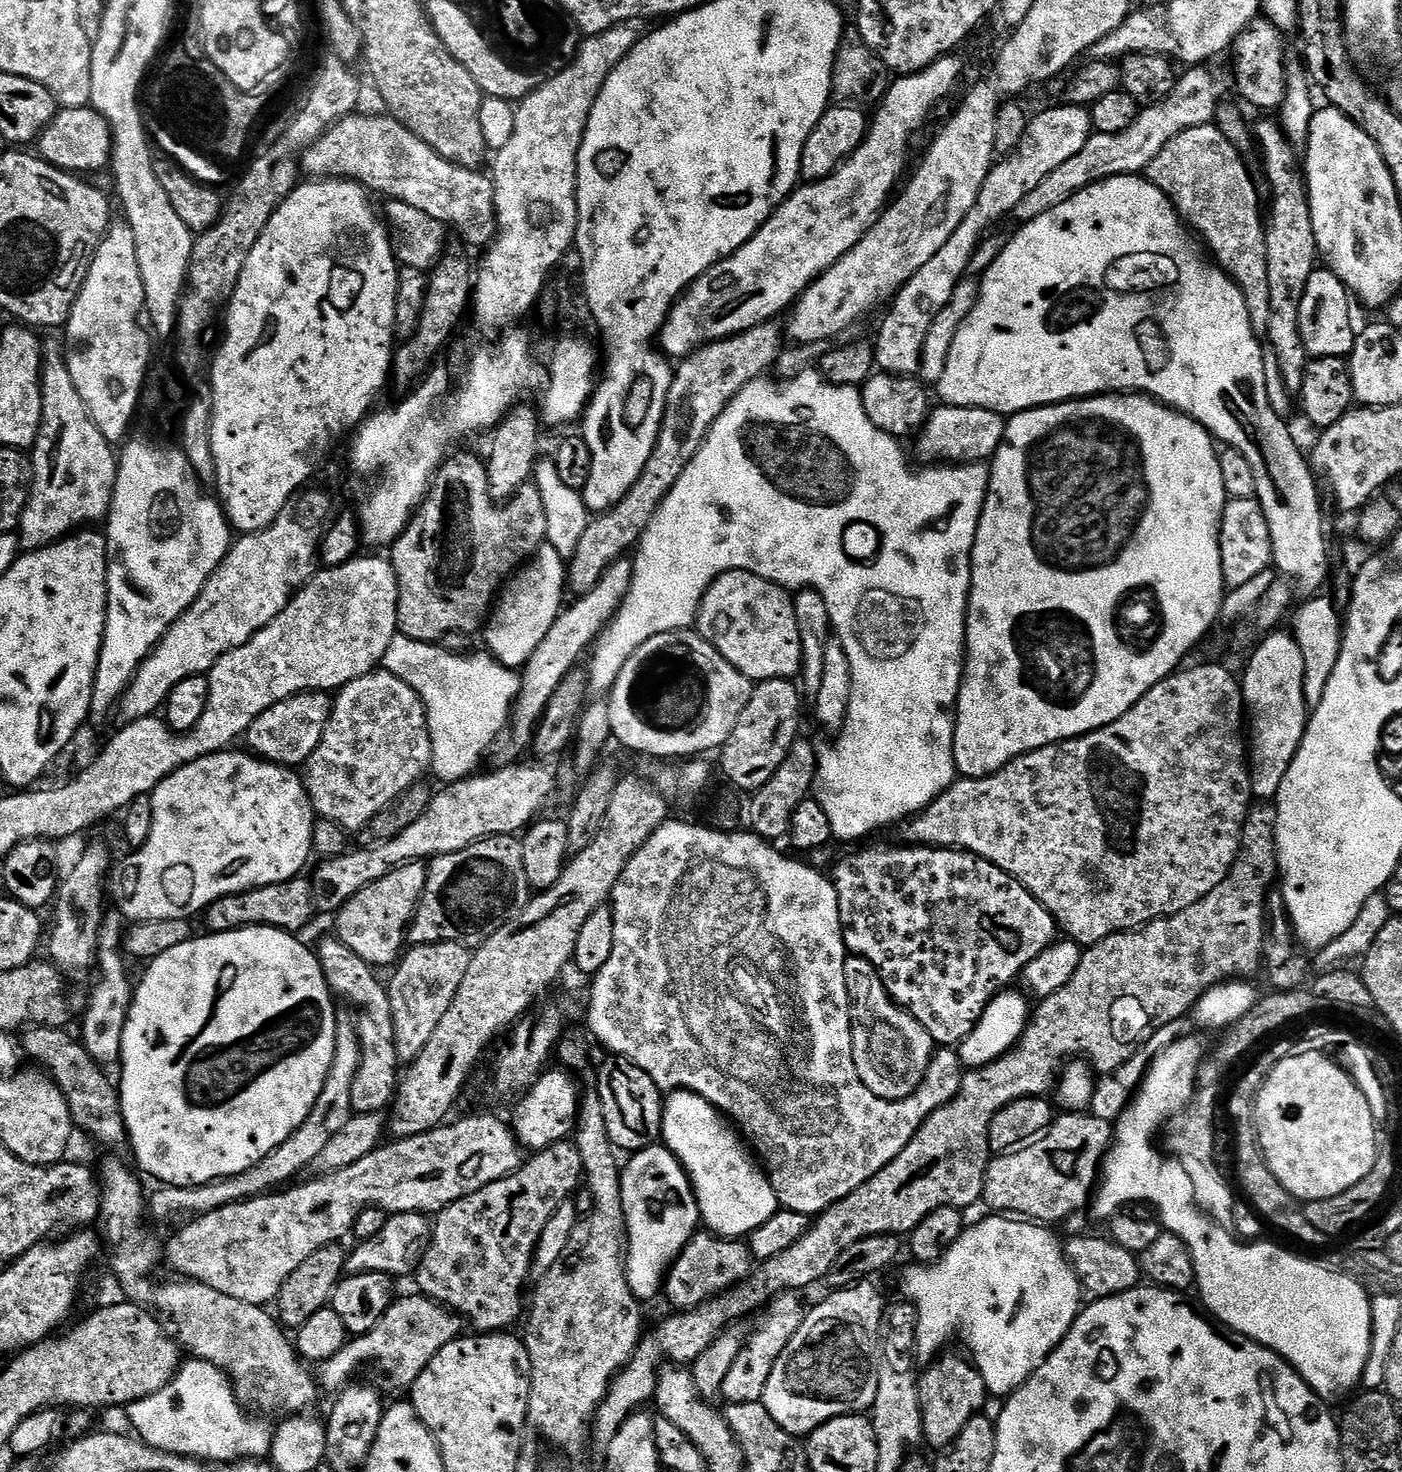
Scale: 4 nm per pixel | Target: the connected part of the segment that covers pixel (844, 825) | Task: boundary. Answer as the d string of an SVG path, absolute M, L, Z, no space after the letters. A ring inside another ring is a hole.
M805 370L799 372L797 376L781 379L781 384L775 384L767 378L757 378L751 380L735 398L730 401L724 408L723 414L712 423L712 429L708 431L708 436L704 439L703 446L698 450L696 457L686 466L686 470L678 478L678 482L670 490L670 494L666 494L666 498L660 504L660 509L654 514L654 518L649 522L648 529L644 531L640 538L640 543L634 552L634 563L632 565L632 585L628 587L628 596L624 599L624 603L620 605L620 611L612 617L611 624L604 629L596 638L596 643L591 649L592 655L592 672L596 676L608 675L608 678L615 677L620 671L621 666L628 661L630 654L634 654L634 650L638 650L638 646L642 646L642 642L650 642L650 638L654 638L658 634L666 634L667 632L679 632L688 630L695 625L696 614L700 610L700 600L704 597L704 593L711 586L712 582L718 579L723 572L749 572L758 578L768 580L771 584L777 584L779 588L785 590L799 590L801 588L812 588L822 596L822 602L826 604L828 611L828 623L831 631L834 633L835 639L840 641L842 650L848 659L848 669L852 675L852 693L850 694L850 702L848 703L848 713L844 719L844 727L840 729L835 737L836 744L832 744L829 748L820 748L816 758L816 779L814 781L814 799L817 800L826 812L826 818L832 827L832 835L838 841L840 840L858 840L862 836L868 836L875 828L880 828L883 824L892 824L895 820L903 821L905 818L911 818L917 812L922 811L931 800L935 800L940 793L946 791L953 780L957 779L956 763L952 757L952 726L954 723L954 709L956 707L956 695L960 692L960 677L964 673L964 657L966 649L964 646L964 626L968 623L968 593L972 586L972 547L976 541L976 531L978 530L978 522L980 521L980 512L984 509L984 500L988 496L988 473L989 465L984 462L973 462L971 464L957 464L955 466L920 466L917 472L912 472L912 468L908 465L908 460L904 457L904 452L900 449L901 441L895 436L879 432L874 426L874 422L870 422L870 418L866 418L866 410L860 401L860 388L850 386L838 386L831 384L825 380L816 370Z

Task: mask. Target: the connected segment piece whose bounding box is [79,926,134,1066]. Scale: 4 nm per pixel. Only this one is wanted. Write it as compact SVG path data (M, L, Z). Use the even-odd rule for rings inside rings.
M108 926L101 927L98 935L98 964L100 960L100 977L97 978L96 985L93 986L92 993L88 996L88 1009L85 1010L84 1021L80 1024L81 1037L79 1036L79 1039L82 1041L82 1045L95 1061L104 1066L107 1066L111 1060L113 1063L120 1059L122 1034L124 1033L124 1027L126 1026L128 1007L132 1005L134 988L131 983L128 985L128 972L124 969L125 957L122 955L121 948L121 933L116 933L114 929L108 928Z

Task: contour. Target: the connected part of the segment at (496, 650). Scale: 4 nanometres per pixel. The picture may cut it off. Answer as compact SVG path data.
M551 542L537 548L531 558L520 565L501 587L482 629L487 655L497 660L502 667L513 670L523 669L524 664L538 650L542 638L550 626L559 618L565 607L566 560Z

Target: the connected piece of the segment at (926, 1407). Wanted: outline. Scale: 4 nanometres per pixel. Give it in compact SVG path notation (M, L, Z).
M944 1356L933 1359L916 1384L916 1397L920 1407L923 1439L935 1450L943 1450L956 1440L966 1422L981 1411L986 1389L979 1372L967 1359L960 1356Z

